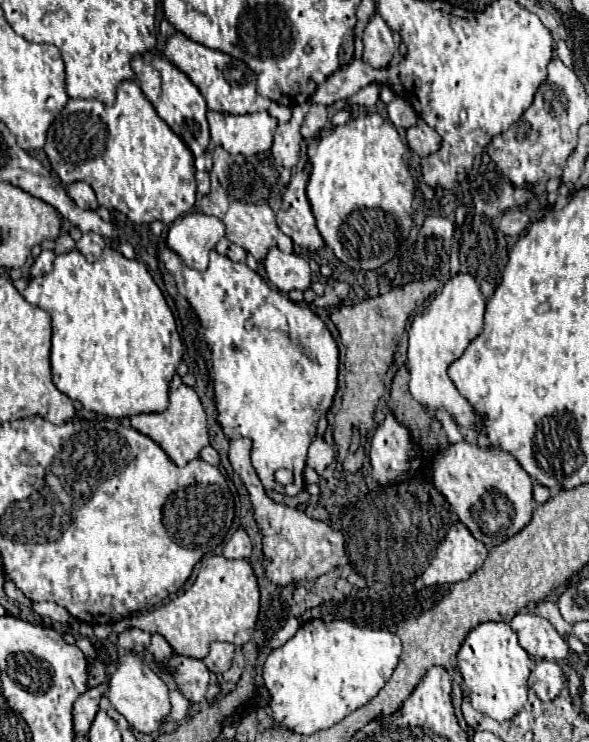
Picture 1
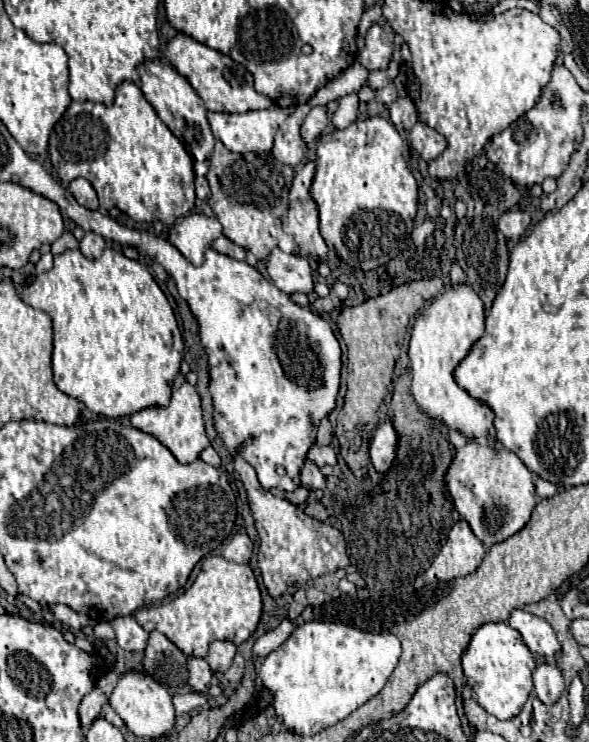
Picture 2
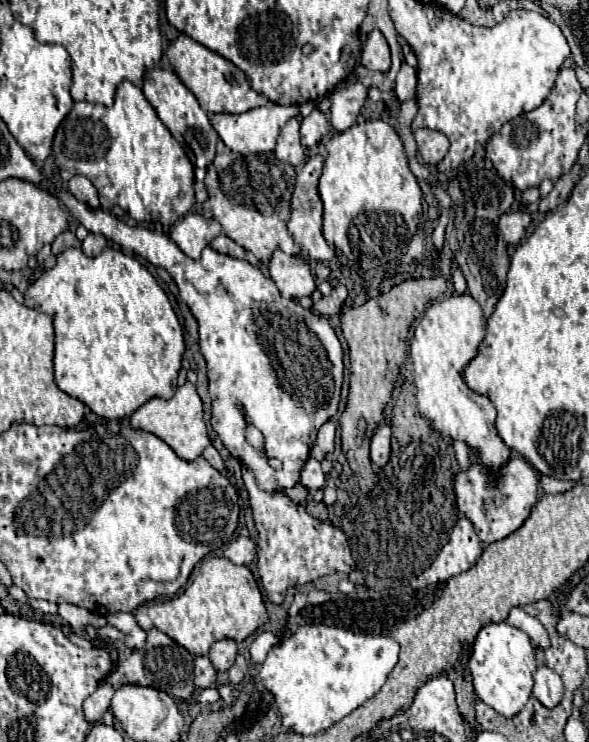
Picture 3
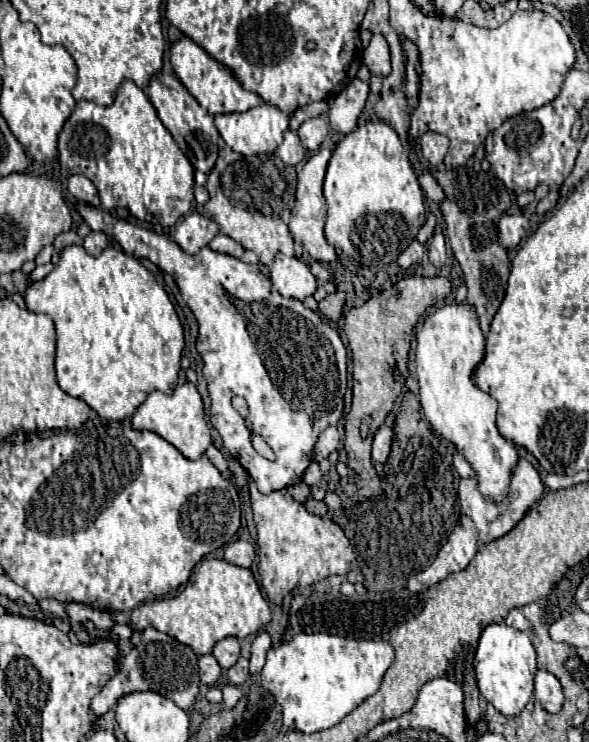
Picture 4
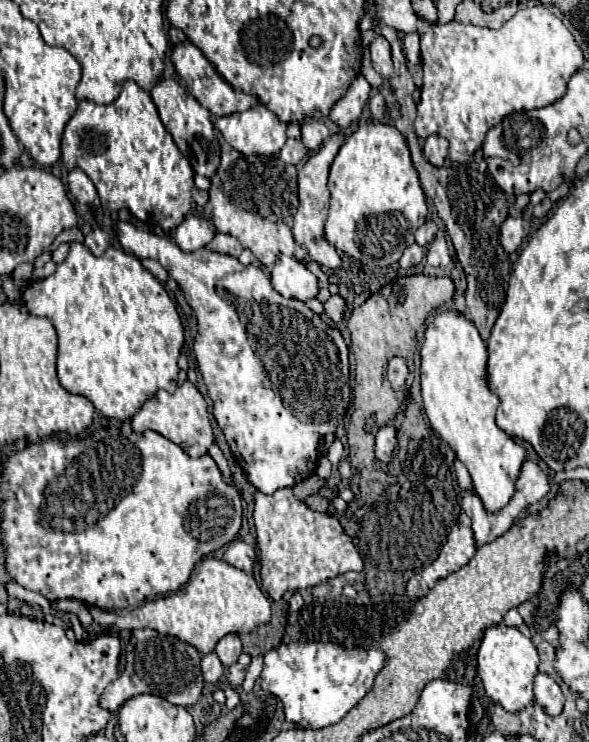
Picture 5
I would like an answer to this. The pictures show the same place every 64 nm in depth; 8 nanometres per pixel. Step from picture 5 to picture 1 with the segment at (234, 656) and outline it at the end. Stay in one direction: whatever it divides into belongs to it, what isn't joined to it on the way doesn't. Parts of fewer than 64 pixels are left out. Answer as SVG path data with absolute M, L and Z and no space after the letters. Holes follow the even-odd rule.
M212 642L210 644L210 654L204 658L204 664L208 666L210 672L222 674L230 668L234 656L234 644L228 642Z

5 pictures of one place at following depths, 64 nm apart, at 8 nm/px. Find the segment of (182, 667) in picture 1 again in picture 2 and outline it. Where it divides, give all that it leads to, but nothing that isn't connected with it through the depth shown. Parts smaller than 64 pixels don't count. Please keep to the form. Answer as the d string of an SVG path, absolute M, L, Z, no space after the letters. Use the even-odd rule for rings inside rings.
M190 658L188 670L190 670L190 686L196 692L208 692L210 682L212 682L212 670L208 662L204 658Z

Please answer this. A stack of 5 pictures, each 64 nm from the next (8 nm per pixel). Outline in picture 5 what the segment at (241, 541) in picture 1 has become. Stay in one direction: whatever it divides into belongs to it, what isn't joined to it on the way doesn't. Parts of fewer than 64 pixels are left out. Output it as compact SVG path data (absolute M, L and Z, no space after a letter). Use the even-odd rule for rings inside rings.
M230 542L226 546L226 552L224 552L224 562L228 562L230 566L234 566L234 568L244 570L244 572L250 574L252 566L256 562L256 552L246 542Z

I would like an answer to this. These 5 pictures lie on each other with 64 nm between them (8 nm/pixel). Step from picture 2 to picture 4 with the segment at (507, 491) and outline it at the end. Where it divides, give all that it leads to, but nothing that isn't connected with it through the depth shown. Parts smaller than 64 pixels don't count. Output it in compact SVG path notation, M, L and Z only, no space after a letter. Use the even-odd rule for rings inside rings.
M520 458L514 474L512 474L512 482L510 482L510 494L504 502L500 504L492 504L492 502L486 502L484 496L480 494L478 490L478 484L476 484L476 478L468 478L468 480L460 480L460 488L458 488L458 500L462 502L462 512L476 524L476 530L478 530L478 540L482 544L486 542L492 542L492 540L498 540L502 538L504 534L508 534L526 514L526 510L536 504L542 494L544 494L544 482L540 480L540 472L526 460L526 458Z

